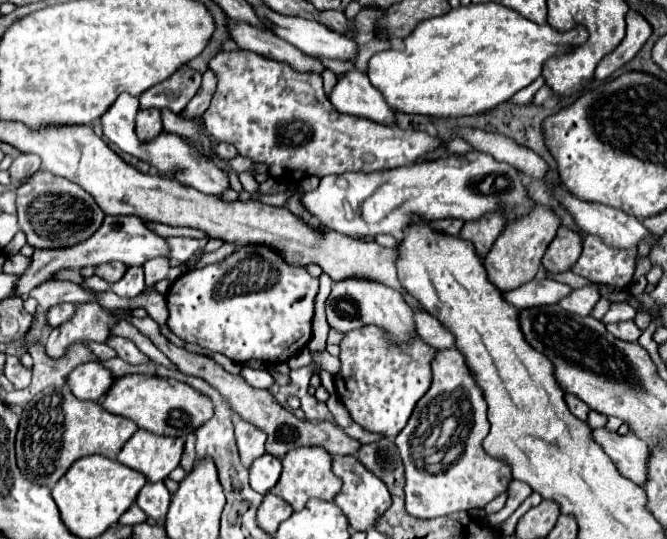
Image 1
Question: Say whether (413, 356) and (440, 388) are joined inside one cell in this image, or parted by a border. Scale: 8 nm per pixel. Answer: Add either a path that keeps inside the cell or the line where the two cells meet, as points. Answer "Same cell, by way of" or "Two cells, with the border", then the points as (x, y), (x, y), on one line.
Two cells, with the border (394, 438), (405, 429), (414, 408), (417, 406), (418, 400), (430, 389), (430, 384), (432, 383), (430, 362), (434, 359), (436, 349)

